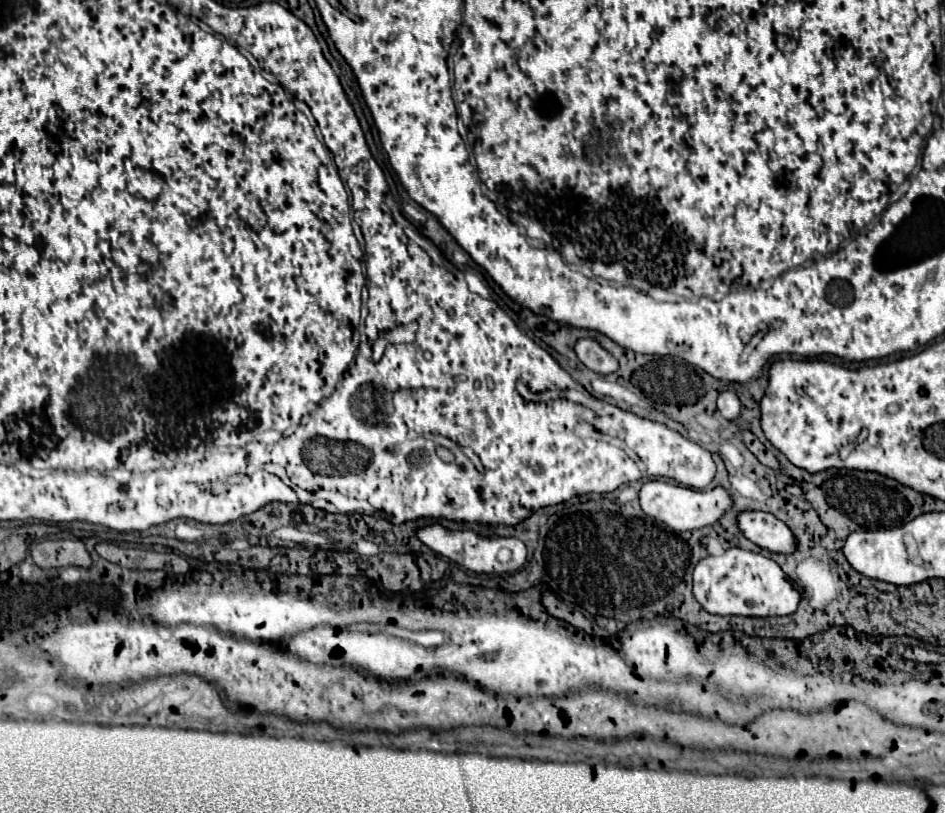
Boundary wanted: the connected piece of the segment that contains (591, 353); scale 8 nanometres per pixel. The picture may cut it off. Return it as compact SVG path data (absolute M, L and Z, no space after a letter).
M579 339L575 343L575 353L579 361L595 373L607 375L619 369L617 359L611 353L607 353L599 343L595 343L595 339Z

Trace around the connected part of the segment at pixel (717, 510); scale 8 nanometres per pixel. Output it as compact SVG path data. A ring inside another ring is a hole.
M647 481L639 491L639 499L641 499L641 509L647 516L665 529L671 529L675 533L713 525L733 505L731 493L723 487L715 487L711 491L695 491L689 487L669 485L663 481Z

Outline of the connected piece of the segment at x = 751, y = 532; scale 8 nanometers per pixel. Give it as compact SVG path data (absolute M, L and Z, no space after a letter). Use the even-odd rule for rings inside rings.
M745 511L739 515L739 527L745 537L771 553L797 551L797 539L791 529L771 513Z

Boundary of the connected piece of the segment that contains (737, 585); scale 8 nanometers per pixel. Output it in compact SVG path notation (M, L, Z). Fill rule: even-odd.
M731 547L721 555L709 555L697 563L693 571L693 595L709 613L754 618L791 615L801 601L801 593L773 559L737 547Z

